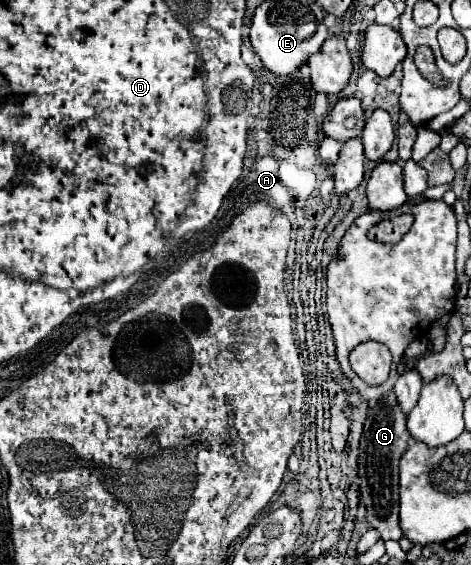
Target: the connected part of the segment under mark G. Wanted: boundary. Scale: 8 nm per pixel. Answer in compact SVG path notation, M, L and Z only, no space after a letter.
M386 393L386 399L378 399L374 407L370 405L364 433L360 439L360 459L358 459L358 473L360 473L360 497L366 505L366 519L370 527L374 527L384 541L402 539L402 531L398 525L398 461L402 453L408 449L410 431L406 431L406 415L398 407L394 393Z

